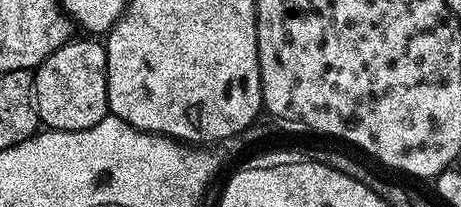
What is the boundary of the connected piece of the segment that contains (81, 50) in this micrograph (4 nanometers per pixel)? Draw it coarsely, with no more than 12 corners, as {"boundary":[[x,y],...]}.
{"boundary":[[73,39],[35,69],[45,129],[98,126],[108,111],[108,50]]}

